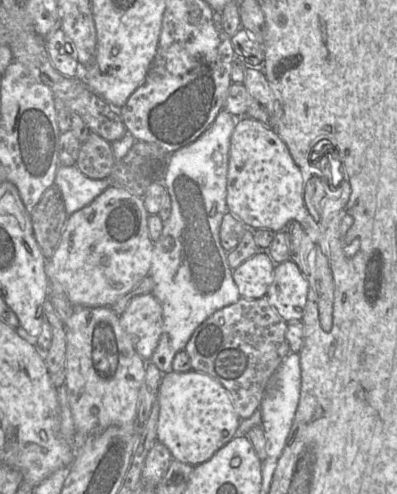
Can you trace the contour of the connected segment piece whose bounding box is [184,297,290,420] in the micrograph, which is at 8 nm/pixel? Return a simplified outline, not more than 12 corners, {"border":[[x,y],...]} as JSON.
{"border":[[267,297],[208,317],[184,350],[242,420],[290,353]]}

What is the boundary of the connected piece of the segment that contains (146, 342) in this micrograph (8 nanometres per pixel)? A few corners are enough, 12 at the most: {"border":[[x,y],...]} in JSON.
{"border":[[135,296],[119,320],[149,362],[163,331],[160,302]]}

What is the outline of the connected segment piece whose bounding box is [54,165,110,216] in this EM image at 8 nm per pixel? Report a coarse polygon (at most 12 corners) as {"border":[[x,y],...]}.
{"border":[[75,165],[59,166],[54,185],[66,214],[89,205],[108,179],[86,177]]}

